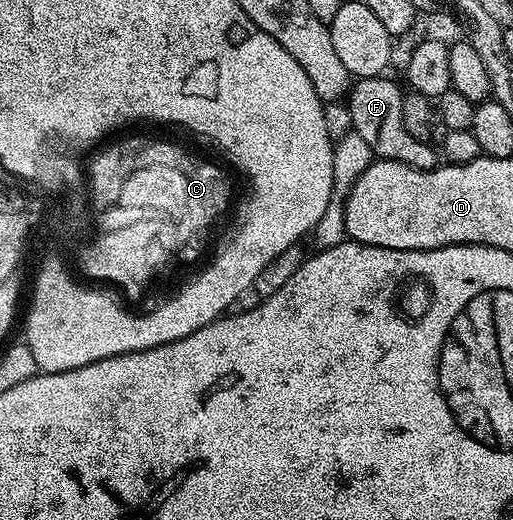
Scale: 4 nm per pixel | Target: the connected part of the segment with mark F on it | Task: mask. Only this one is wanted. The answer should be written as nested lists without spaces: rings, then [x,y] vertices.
[[[375,75],[369,79],[356,79],[353,82],[346,102],[352,118],[352,130],[366,141],[376,159],[398,161],[414,169],[429,171],[438,165],[438,151],[431,142],[413,137],[402,125],[402,101],[405,92],[389,77]]]

